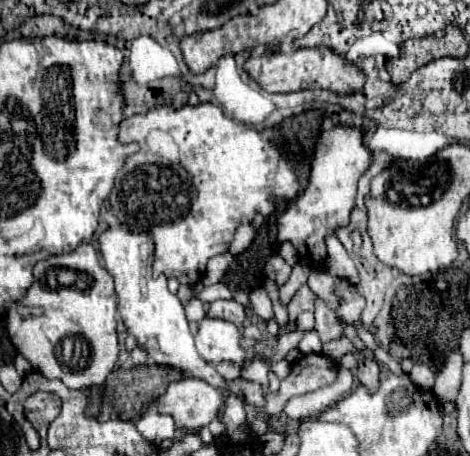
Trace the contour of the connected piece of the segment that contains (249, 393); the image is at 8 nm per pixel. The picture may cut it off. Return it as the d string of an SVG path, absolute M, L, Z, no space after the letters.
M115 226L115 228L109 228L101 234L99 250L103 254L105 270L115 280L117 312L127 326L127 334L137 338L137 346L143 348L149 354L153 364L175 368L175 370L183 372L185 376L205 380L207 384L211 384L215 388L221 388L221 390L229 388L233 394L243 396L257 410L263 408L265 388L261 384L247 382L247 380L241 380L241 378L237 378L233 382L225 382L217 374L215 366L203 362L203 358L197 354L193 334L189 332L189 322L185 318L185 312L183 312L183 306L181 306L179 298L169 292L167 278L163 274L159 278L153 278L151 258L153 258L155 246L151 242L151 236L131 234L125 226Z

